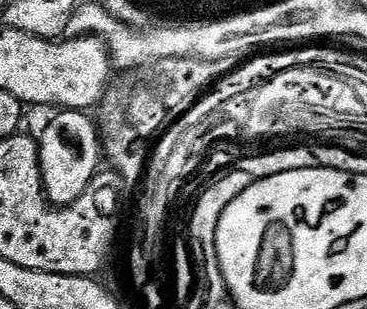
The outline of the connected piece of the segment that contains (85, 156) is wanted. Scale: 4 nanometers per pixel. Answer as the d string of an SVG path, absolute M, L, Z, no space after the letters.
M66 109L58 114L40 133L38 145L46 196L52 204L64 207L74 202L97 175L97 164L103 161L103 146L98 122L94 118L92 121L88 112Z

